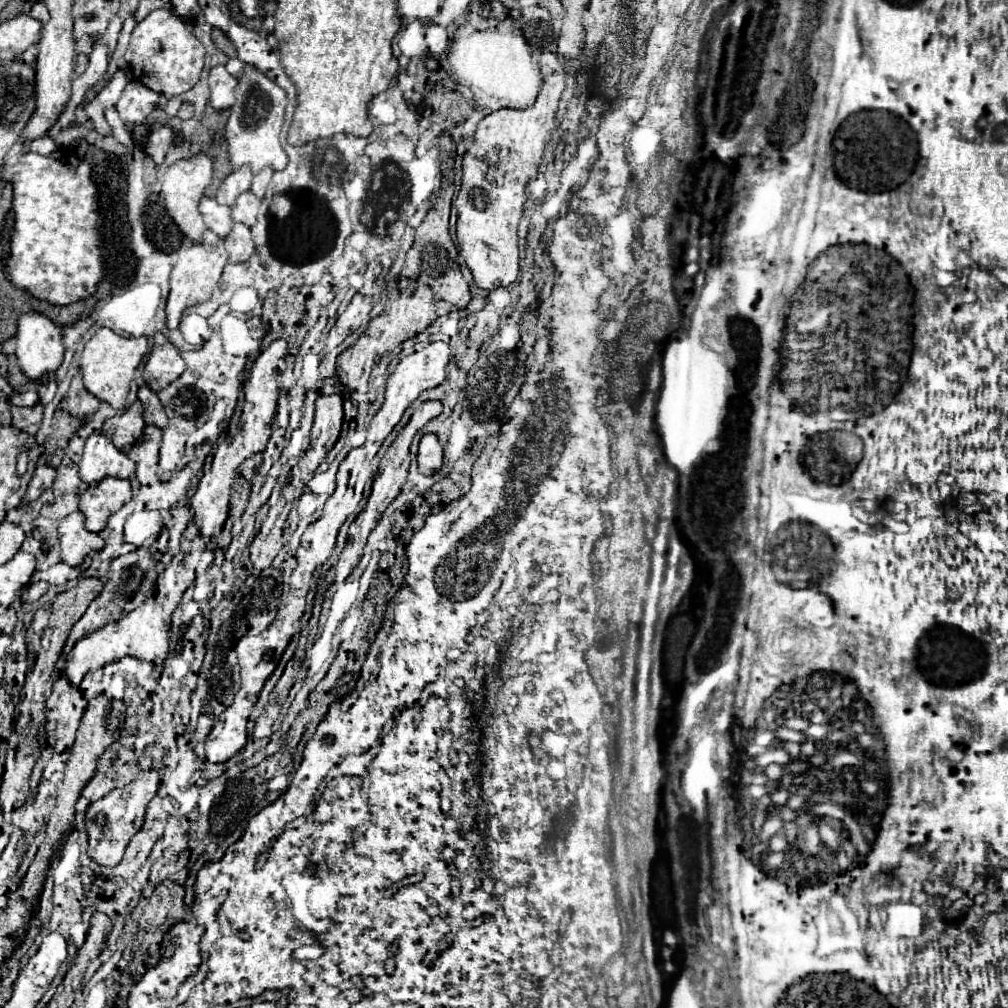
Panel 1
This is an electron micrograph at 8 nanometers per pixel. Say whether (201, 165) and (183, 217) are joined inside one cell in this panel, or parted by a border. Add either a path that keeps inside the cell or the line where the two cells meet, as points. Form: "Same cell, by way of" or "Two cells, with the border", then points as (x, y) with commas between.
Same cell, by way of (181, 190)

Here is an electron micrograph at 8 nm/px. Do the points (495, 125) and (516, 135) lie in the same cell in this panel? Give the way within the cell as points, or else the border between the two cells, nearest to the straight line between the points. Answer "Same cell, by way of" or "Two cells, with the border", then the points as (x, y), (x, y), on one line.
Same cell, by way of (506, 124)

